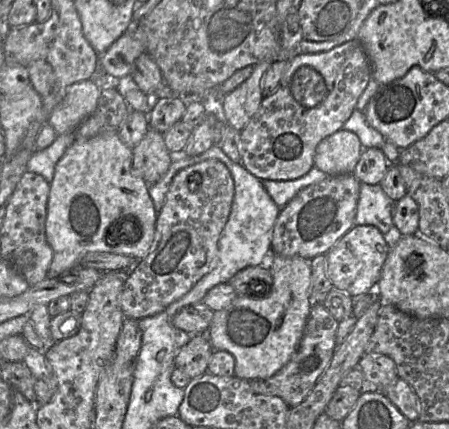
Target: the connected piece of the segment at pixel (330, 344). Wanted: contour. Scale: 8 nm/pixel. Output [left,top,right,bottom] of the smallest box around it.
[249,304,339,408]

